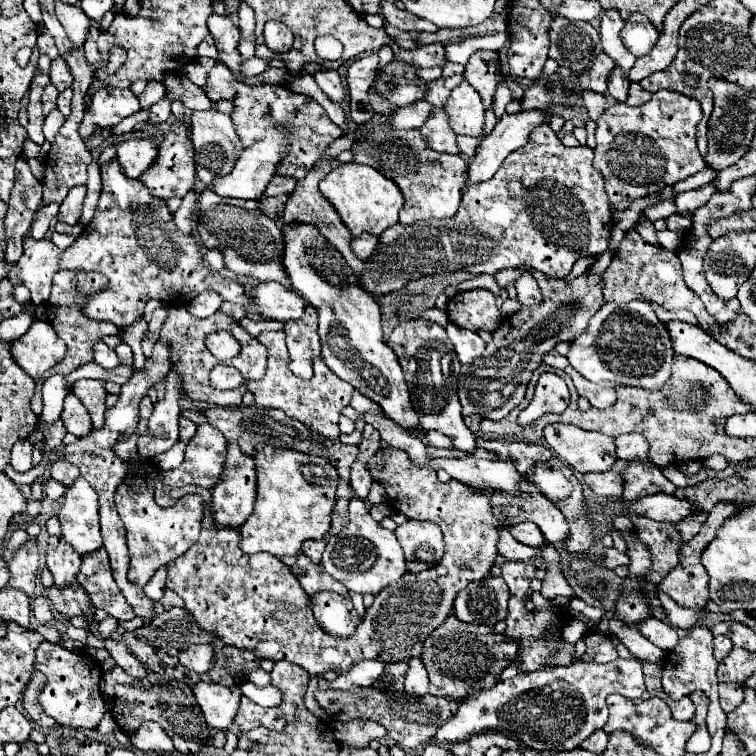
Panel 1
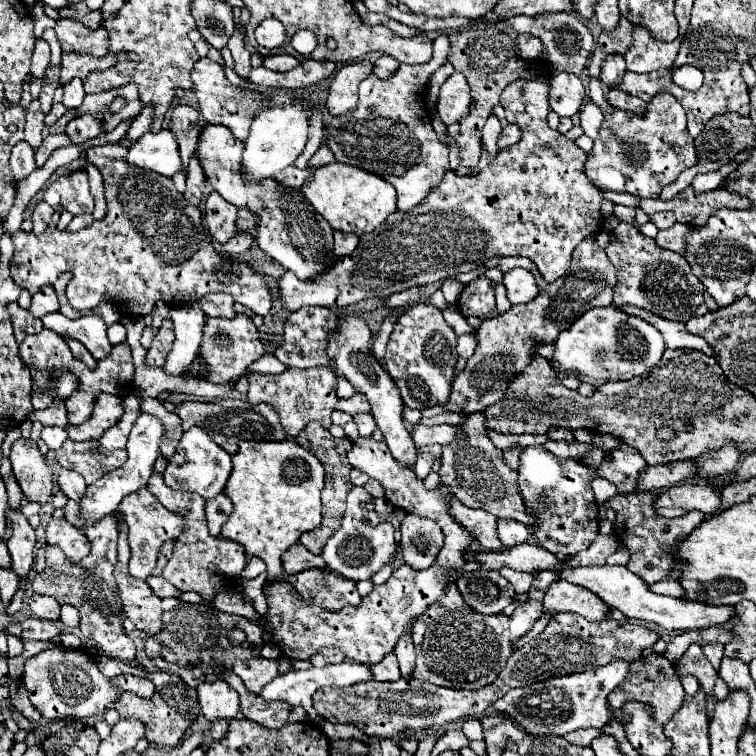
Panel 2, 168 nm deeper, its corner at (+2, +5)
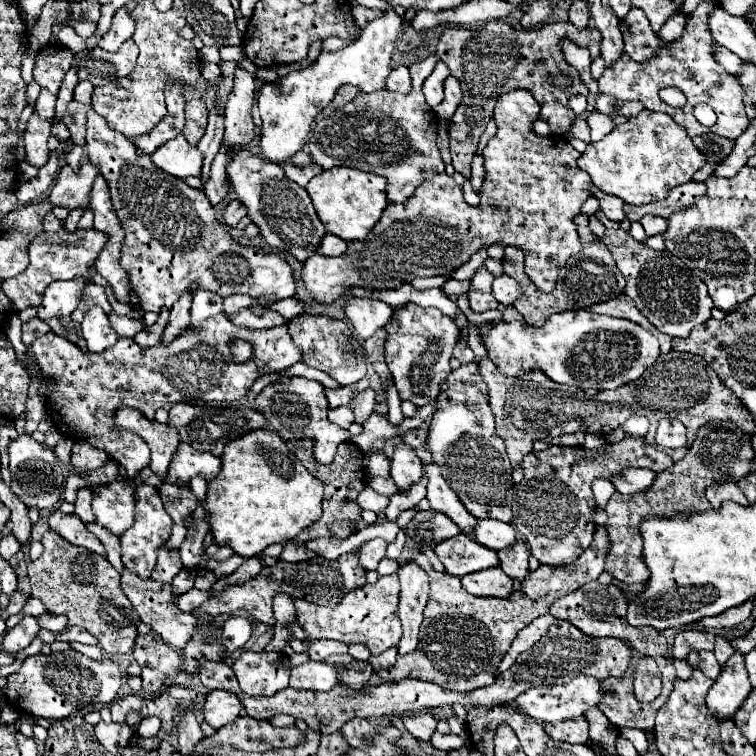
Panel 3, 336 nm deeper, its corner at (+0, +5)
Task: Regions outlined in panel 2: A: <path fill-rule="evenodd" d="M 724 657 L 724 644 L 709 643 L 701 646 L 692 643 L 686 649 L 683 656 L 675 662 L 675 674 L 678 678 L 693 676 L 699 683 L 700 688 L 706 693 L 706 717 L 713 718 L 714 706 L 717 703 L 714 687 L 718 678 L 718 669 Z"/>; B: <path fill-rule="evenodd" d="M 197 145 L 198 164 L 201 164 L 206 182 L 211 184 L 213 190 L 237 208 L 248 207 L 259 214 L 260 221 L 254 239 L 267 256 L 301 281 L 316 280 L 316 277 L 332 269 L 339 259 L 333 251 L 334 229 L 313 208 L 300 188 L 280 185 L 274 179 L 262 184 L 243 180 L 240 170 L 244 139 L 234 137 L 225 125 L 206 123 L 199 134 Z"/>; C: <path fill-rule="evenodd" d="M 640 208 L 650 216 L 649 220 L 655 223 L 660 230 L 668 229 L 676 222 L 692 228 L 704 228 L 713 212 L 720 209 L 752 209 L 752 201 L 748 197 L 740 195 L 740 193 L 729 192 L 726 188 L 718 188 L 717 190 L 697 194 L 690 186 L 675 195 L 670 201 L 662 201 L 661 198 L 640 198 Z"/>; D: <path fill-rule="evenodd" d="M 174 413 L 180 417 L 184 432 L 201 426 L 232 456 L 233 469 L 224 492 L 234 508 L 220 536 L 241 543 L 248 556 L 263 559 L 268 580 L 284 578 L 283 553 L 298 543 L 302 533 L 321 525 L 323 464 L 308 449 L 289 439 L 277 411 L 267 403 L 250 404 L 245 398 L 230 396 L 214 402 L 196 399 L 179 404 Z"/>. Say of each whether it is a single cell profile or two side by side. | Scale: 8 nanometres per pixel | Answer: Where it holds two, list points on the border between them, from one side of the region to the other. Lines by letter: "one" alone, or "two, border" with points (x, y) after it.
A: two, border (703, 646), (702, 653), (717, 670)
B: one
C: two, border (649, 215), (668, 210), (677, 221)
D: two, border (288, 439), (243, 439), (237, 444), (238, 448), (231, 455)

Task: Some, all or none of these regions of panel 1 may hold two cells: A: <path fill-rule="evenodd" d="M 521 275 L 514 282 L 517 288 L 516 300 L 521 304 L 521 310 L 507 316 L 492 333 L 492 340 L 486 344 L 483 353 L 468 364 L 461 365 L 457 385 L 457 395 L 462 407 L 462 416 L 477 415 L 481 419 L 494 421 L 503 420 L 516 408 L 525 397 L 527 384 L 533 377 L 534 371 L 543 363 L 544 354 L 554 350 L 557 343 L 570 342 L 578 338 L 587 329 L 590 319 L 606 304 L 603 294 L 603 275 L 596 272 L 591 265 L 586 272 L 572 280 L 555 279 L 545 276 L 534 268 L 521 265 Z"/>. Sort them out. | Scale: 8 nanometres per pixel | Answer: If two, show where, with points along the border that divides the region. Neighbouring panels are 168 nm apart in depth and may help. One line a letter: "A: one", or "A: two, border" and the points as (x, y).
A: two, border (522, 271), (527, 271), (537, 282), (541, 292), (541, 301), (536, 305), (521, 307)

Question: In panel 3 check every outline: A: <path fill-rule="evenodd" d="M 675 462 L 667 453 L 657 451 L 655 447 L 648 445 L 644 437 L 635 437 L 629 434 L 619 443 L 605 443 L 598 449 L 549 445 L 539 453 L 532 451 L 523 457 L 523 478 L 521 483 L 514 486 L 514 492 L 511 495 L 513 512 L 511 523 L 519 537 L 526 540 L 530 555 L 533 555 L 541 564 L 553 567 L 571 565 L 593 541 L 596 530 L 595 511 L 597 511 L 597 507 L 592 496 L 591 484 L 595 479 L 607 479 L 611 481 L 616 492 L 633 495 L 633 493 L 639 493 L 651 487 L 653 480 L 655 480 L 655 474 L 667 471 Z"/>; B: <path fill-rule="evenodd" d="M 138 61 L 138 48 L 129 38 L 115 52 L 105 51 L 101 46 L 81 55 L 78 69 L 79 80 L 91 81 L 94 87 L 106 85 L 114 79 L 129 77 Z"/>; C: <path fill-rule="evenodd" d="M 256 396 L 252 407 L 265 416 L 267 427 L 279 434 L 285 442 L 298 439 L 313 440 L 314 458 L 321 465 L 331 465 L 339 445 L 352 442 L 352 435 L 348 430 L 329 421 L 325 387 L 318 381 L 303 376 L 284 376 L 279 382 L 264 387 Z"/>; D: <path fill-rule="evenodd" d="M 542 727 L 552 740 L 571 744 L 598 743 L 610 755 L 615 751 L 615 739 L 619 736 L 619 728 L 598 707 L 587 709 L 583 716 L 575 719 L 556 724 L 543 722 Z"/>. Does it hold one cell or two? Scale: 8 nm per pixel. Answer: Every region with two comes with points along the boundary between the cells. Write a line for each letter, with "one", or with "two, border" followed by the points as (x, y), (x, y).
A: two, border (656, 473), (649, 468), (628, 467), (614, 473), (609, 479)
B: one
C: one
D: two, border (583, 715), (588, 722), (587, 733), (590, 742)

